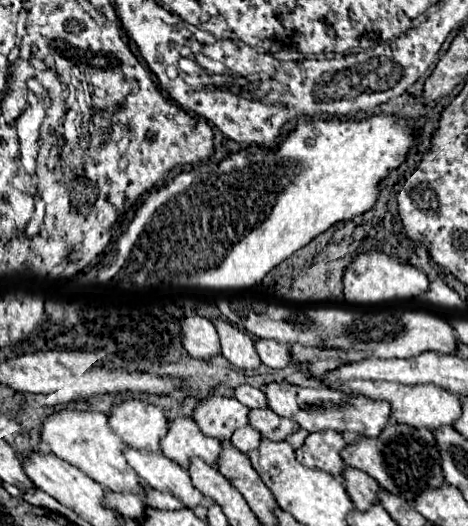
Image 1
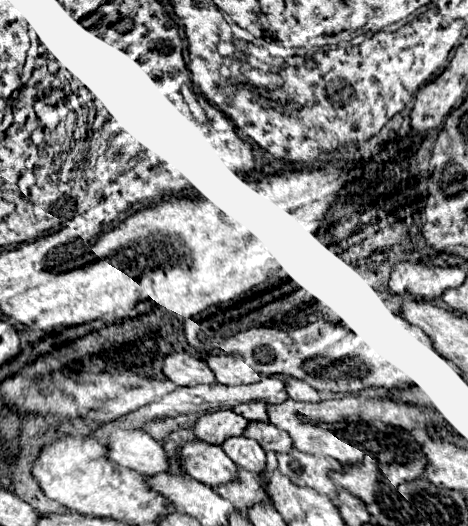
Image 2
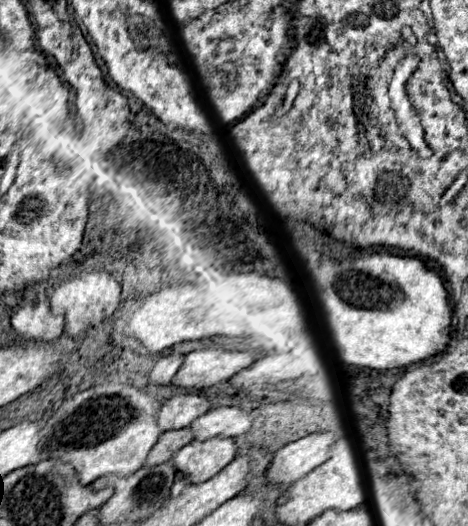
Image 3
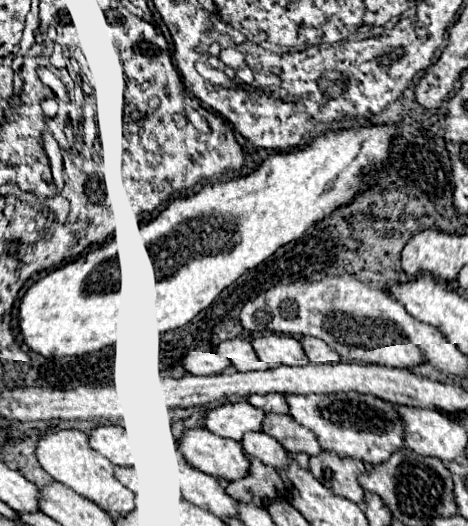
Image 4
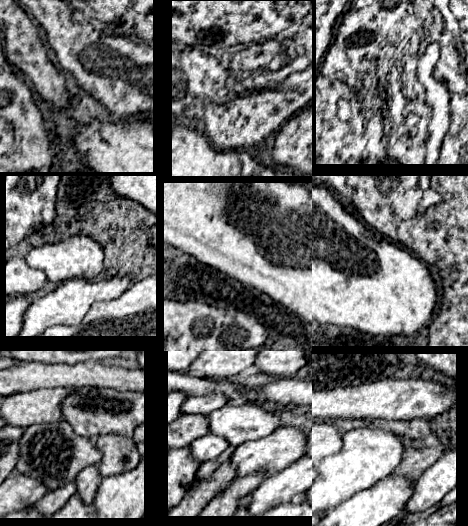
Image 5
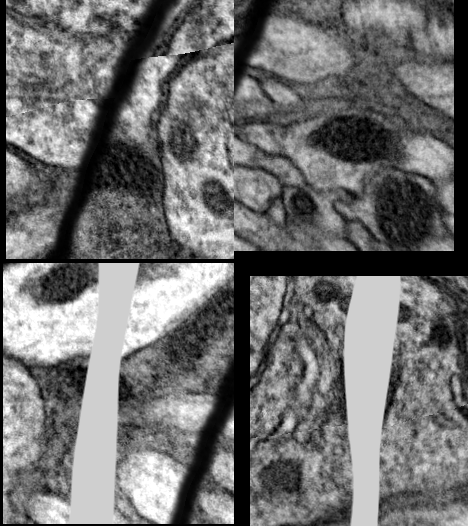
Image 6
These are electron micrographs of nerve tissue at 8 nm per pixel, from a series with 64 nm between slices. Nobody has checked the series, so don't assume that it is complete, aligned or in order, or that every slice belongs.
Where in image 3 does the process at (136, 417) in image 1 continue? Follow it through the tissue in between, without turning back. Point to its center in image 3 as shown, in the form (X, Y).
(294, 462)

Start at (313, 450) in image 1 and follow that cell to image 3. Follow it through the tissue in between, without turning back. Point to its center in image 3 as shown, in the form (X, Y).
(139, 496)

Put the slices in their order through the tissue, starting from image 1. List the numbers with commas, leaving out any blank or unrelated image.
1, 5, 4, 2, 6, 3

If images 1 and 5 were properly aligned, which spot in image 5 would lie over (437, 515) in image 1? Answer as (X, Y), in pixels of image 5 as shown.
(30, 496)

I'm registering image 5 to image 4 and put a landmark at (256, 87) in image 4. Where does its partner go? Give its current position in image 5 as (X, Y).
(255, 86)

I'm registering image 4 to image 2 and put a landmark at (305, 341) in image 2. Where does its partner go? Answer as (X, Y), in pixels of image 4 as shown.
(325, 298)

